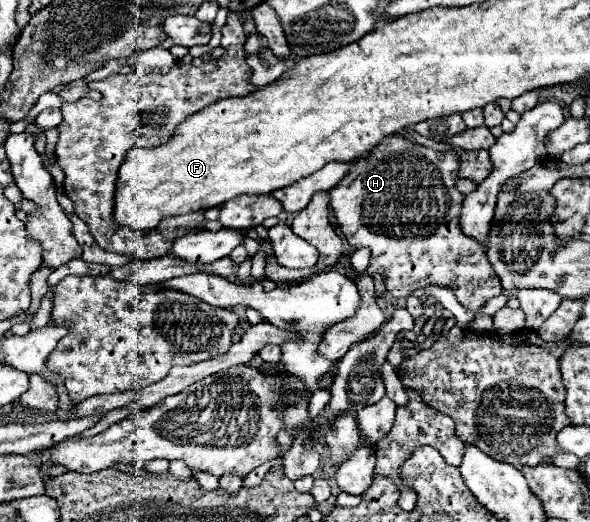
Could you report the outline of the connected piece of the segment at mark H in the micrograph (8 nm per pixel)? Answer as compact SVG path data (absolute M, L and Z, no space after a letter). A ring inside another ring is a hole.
M392 134L392 136L384 138L384 140L368 154L368 158L360 158L360 160L352 166L352 170L348 172L348 176L346 176L338 186L334 186L334 188L328 192L328 194L330 194L330 208L334 210L336 220L338 220L338 224L340 224L340 230L342 230L342 234L346 236L348 244L350 244L352 248L362 248L362 246L366 246L366 248L372 250L372 258L370 258L370 264L368 264L368 270L366 270L366 272L368 272L368 274L376 274L378 270L384 270L384 284L386 284L388 292L390 292L394 298L406 298L410 292L414 292L414 290L418 290L418 288L422 288L422 286L428 286L428 284L444 284L444 286L450 286L450 288L456 292L456 298L458 298L466 308L470 308L470 310L476 312L486 300L502 294L504 290L502 290L502 284L500 284L496 272L490 268L490 262L486 260L484 246L482 246L480 242L476 242L474 238L466 236L466 234L462 232L462 228L460 228L462 194L454 188L456 176L458 176L458 154L456 154L456 150L436 152L436 150L424 148L424 146L420 146L420 144L414 144L414 142L410 142L410 140L406 140L406 138L398 136L398 134Z

